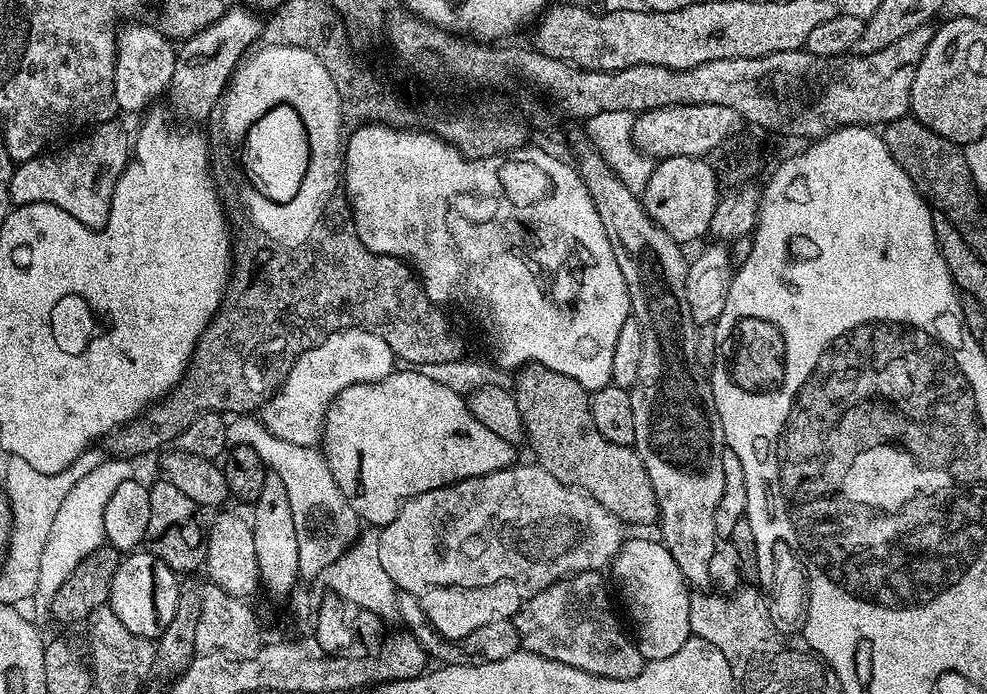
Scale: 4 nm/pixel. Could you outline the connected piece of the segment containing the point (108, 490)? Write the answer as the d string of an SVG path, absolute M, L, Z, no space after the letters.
M104 458L100 465L86 478L78 478L78 483L66 494L62 507L50 525L50 538L46 538L46 550L42 554L42 570L38 574L38 593L41 597L51 598L66 582L66 578L72 573L85 558L105 547L104 515L106 504L114 495L114 490L122 486L122 482L133 479L133 461L128 458Z

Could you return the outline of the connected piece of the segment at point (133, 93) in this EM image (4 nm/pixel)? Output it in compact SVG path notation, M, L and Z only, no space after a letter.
M140 24L123 27L117 33L116 45L114 82L117 107L122 112L145 111L152 100L171 87L177 63L177 51L160 29Z

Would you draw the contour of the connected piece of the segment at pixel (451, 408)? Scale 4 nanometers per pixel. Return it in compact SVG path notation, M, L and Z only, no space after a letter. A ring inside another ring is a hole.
M394 370L378 382L355 384L339 392L324 419L322 451L330 466L330 474L334 474L337 486L361 521L368 526L385 526L394 520L404 502L412 496L511 468L517 449L510 442L502 442L494 430L486 430L486 426L474 418L461 393L414 370Z

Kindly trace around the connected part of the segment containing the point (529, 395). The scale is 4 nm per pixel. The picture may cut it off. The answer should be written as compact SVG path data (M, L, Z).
M525 366L515 376L518 414L522 414L527 443L532 443L536 451L535 463L566 487L579 489L597 500L625 525L655 525L660 511L654 486L650 486L650 474L646 474L646 466L642 466L635 447L615 444L598 434L589 389L569 376L539 366Z

